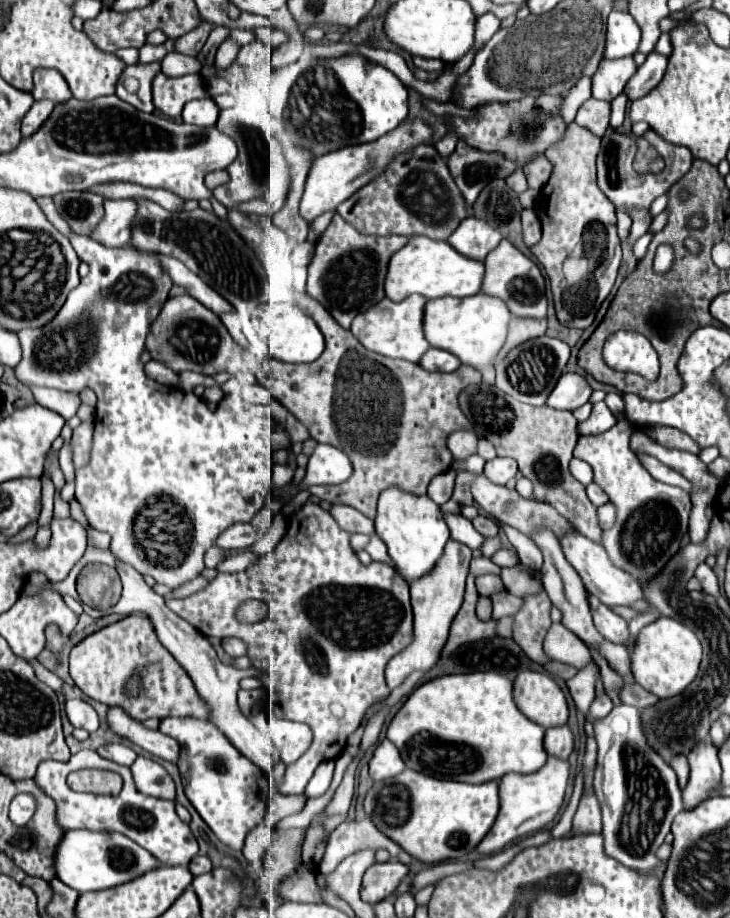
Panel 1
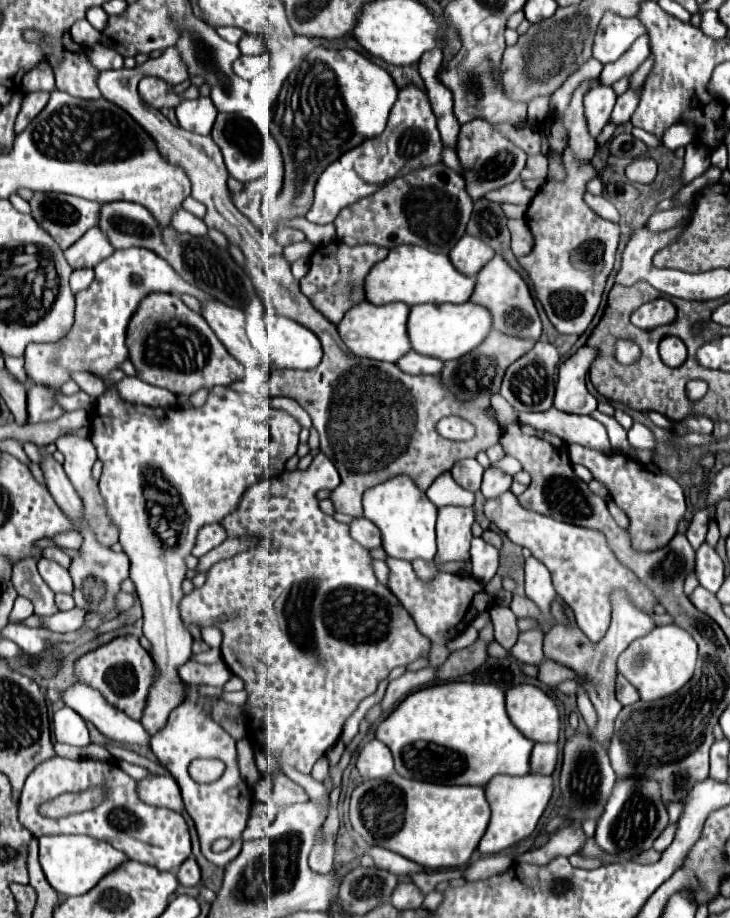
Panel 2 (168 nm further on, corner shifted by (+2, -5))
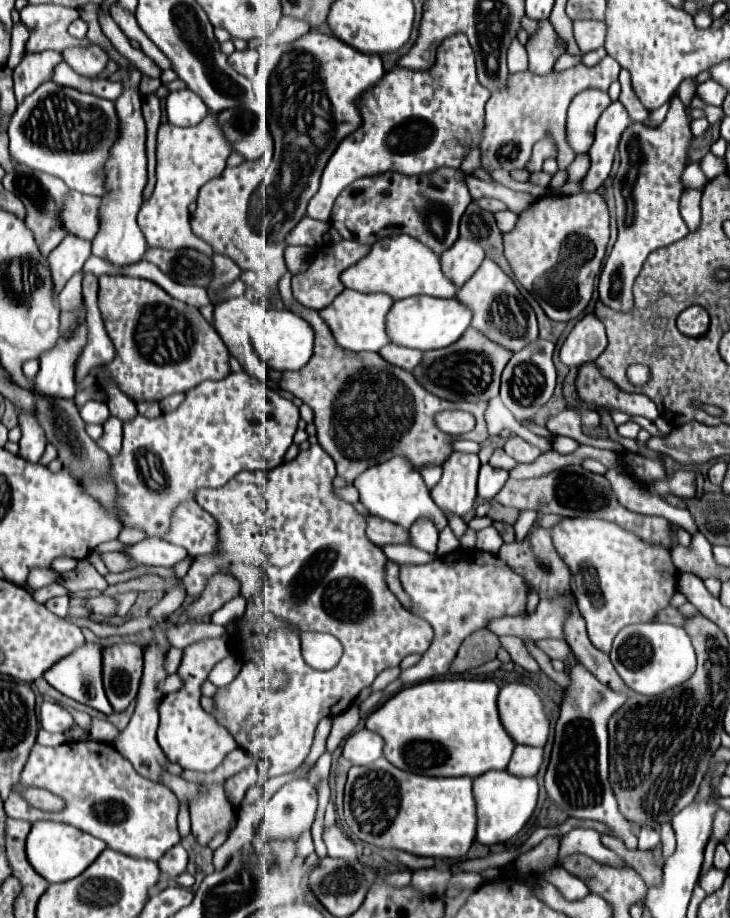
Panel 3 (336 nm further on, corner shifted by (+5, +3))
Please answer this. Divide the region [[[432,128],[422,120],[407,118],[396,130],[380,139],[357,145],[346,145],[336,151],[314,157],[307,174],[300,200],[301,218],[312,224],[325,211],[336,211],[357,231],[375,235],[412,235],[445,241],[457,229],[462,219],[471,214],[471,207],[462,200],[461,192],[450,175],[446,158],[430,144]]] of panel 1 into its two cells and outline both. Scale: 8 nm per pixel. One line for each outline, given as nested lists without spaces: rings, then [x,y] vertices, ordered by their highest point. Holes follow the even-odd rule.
[[[407,118],[396,130],[382,135],[380,139],[357,145],[346,145],[336,151],[314,157],[307,174],[303,196],[300,200],[301,218],[312,224],[316,217],[329,210],[336,210],[340,203],[352,197],[366,183],[379,176],[394,156],[407,152],[417,144],[430,144],[432,128],[422,120]]]
[[[417,144],[409,151],[394,156],[379,176],[340,203],[335,211],[364,234],[424,236],[445,241],[461,220],[471,214],[471,207],[462,200],[446,158],[435,150],[434,144]]]

